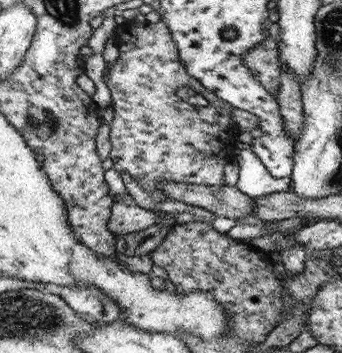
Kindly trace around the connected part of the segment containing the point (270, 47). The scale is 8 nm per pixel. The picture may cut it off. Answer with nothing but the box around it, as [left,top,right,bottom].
[242,36,280,97]

